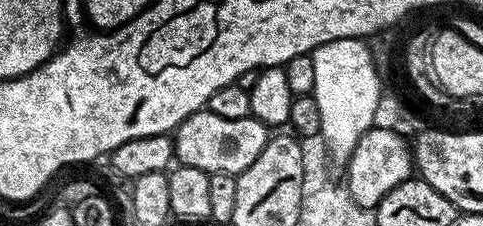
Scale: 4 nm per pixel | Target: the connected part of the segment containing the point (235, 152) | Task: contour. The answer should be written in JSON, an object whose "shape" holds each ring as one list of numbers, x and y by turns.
{"shape":[[206,108,191,114,173,131,175,140,175,157,184,166,201,168,209,175,217,172,238,176,265,148,269,137,268,127,250,117,245,120,225,120,221,116,213,116]]}

